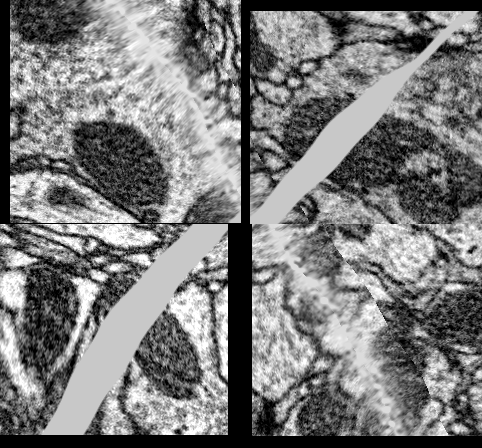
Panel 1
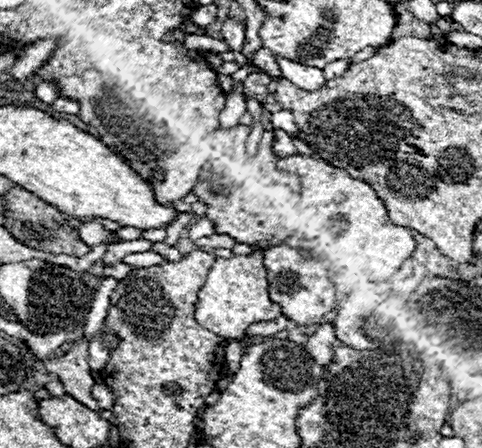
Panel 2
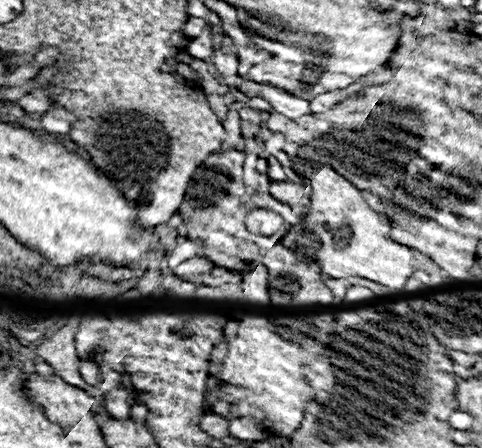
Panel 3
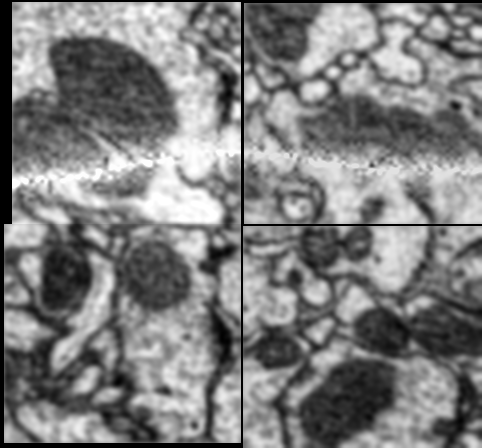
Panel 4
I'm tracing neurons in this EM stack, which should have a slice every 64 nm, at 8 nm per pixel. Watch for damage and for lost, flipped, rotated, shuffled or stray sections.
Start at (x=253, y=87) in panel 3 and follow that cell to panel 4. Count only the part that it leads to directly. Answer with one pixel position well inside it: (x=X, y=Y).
(x=269, y=78)

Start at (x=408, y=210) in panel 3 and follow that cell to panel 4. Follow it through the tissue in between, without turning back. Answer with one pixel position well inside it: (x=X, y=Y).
(x=465, y=138)

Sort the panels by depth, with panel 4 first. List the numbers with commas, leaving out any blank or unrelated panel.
4, 1, 2, 3

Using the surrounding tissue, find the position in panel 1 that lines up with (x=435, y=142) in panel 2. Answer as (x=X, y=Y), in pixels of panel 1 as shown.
(x=440, y=163)

